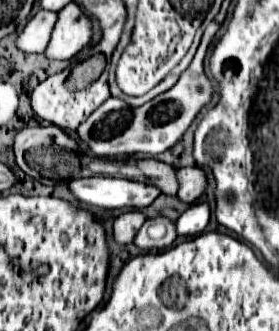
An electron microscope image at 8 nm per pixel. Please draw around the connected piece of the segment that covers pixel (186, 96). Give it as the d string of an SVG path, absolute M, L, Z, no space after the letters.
M204 40L192 64L180 74L178 82L168 92L156 96L144 106L128 108L126 102L118 98L108 98L78 126L76 130L78 140L86 144L96 158L114 158L114 156L132 156L132 154L146 154L154 158L164 150L172 148L178 142L178 138L182 138L186 128L192 124L200 108L212 96L212 84L204 76L204 68L202 68L206 48L208 42Z

